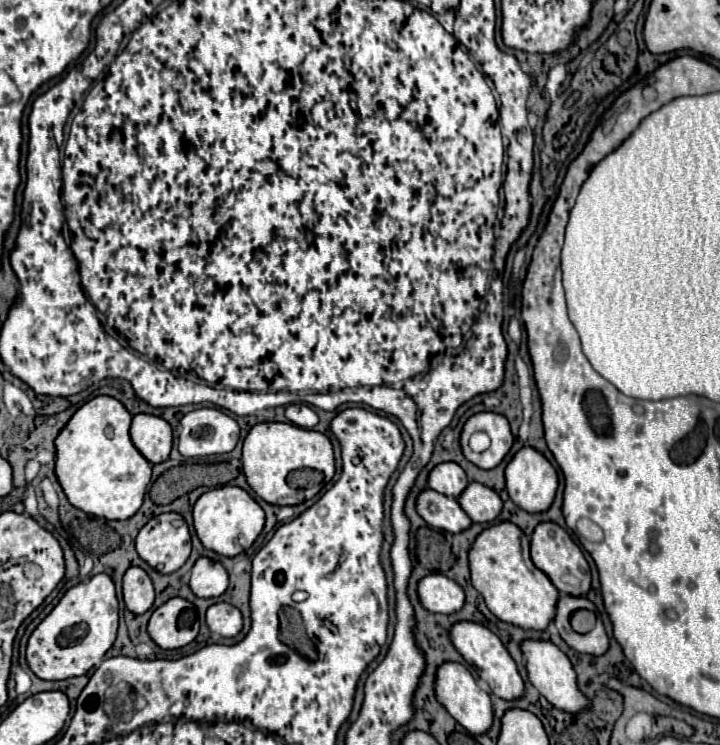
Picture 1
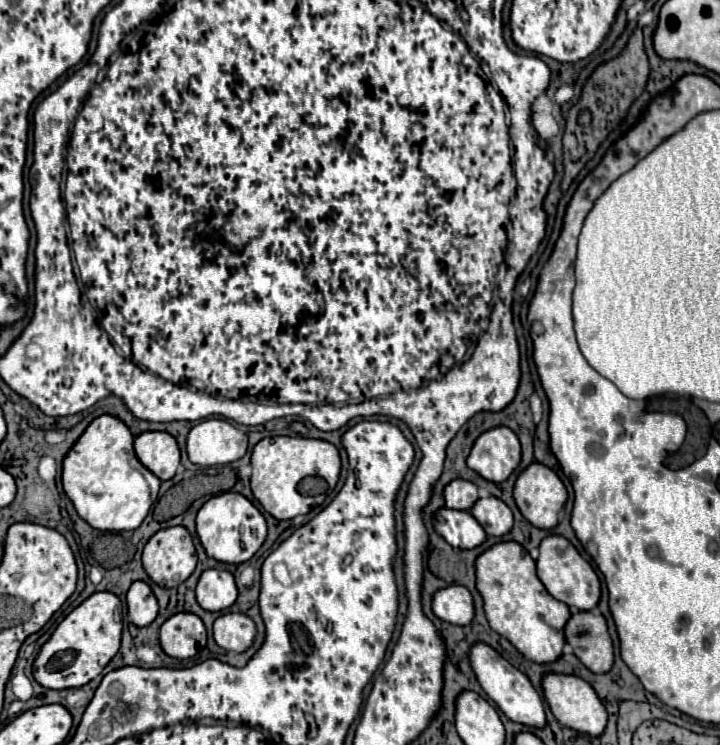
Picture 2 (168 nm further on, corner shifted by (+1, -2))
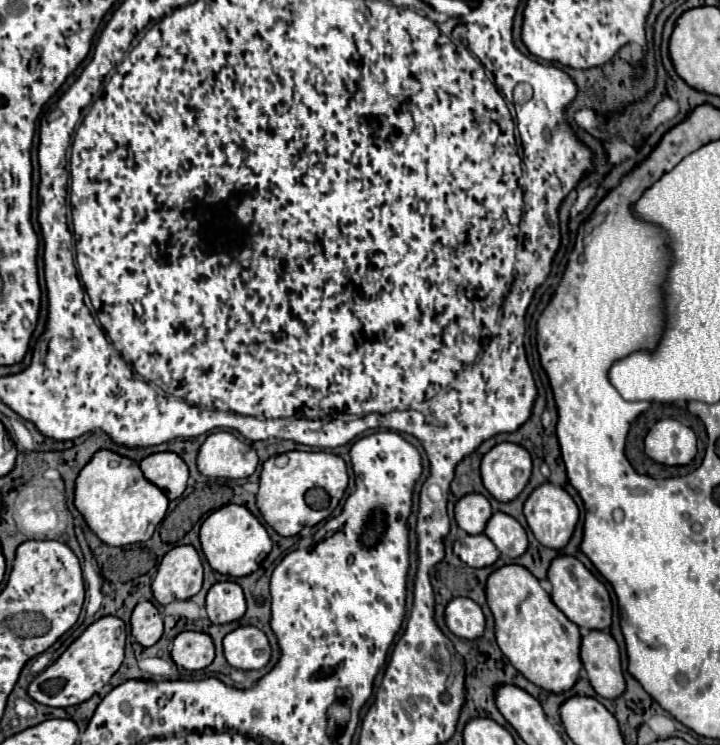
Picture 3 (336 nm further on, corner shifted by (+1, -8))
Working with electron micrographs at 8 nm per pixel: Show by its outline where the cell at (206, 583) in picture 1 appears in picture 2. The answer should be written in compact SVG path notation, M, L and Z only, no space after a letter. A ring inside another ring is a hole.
M205 570L197 584L197 602L201 608L209 612L221 612L235 604L237 600L237 586L233 574L223 570Z

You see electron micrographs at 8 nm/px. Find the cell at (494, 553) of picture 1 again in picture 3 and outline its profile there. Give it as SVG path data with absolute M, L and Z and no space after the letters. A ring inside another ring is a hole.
M505 564L493 570L485 586L487 604L495 618L495 636L501 652L533 684L549 690L569 690L581 668L581 632L549 598L539 580L519 564Z

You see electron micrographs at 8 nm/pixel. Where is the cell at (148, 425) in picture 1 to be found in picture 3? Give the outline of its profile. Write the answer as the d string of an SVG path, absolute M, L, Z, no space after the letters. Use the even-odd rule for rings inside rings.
M155 452L141 460L143 476L153 482L169 500L175 500L183 494L187 486L187 464L175 452Z

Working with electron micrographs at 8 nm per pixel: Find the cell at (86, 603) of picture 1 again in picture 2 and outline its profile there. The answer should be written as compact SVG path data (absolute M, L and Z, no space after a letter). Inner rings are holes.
M95 592L77 606L53 632L33 664L33 678L49 690L81 688L97 678L119 652L123 630L121 600L111 592Z

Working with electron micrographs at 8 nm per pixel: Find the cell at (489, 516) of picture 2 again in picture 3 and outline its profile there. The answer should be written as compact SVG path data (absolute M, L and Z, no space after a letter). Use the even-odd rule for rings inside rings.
M495 512L485 524L485 536L495 544L495 548L509 558L517 558L527 548L527 534L523 526L509 514Z

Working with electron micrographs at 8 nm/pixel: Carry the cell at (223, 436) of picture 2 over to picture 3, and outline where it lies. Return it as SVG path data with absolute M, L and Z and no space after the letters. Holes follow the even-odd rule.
M225 430L209 434L197 454L197 468L209 478L247 478L257 462L253 446Z

